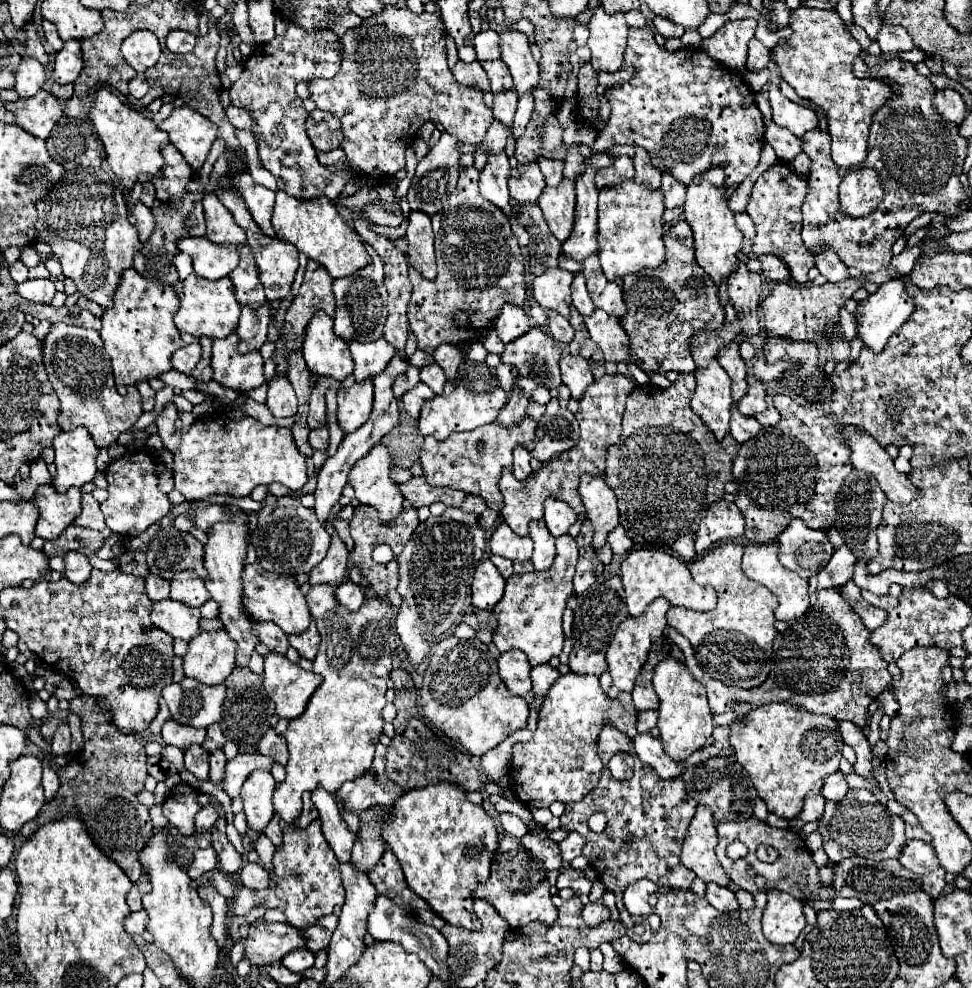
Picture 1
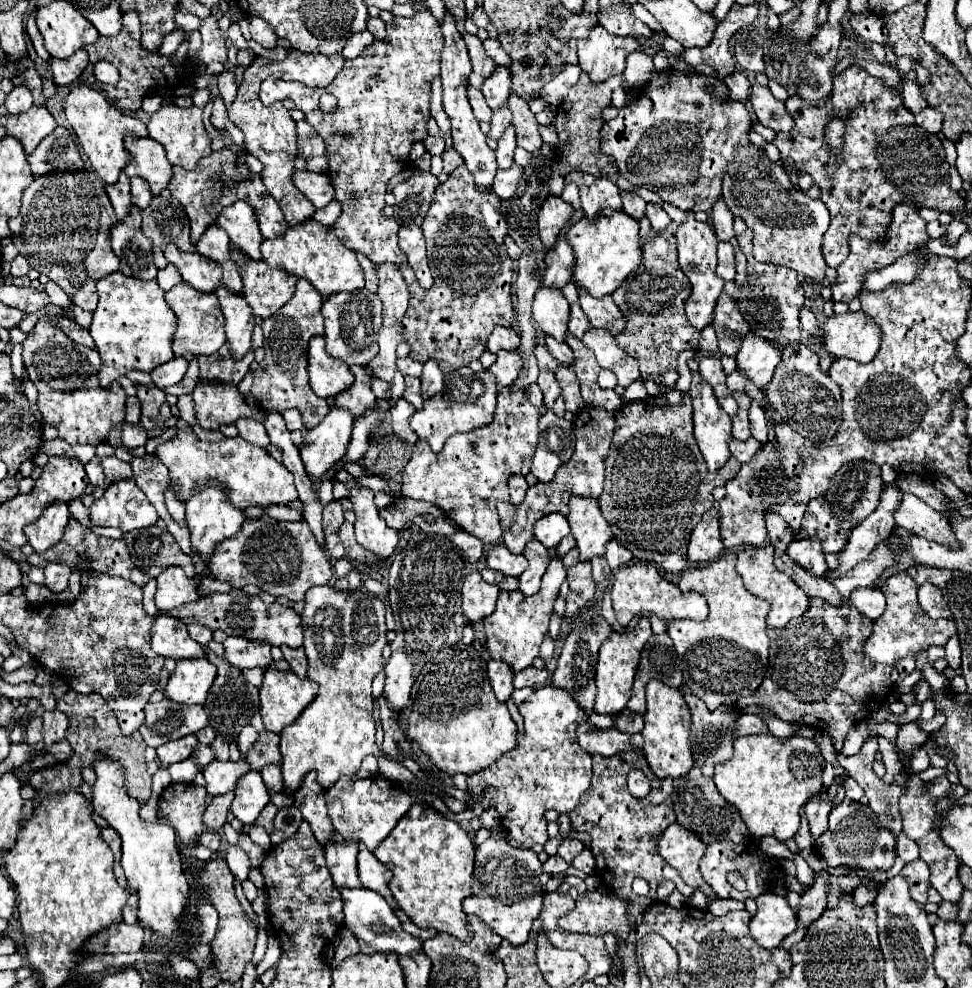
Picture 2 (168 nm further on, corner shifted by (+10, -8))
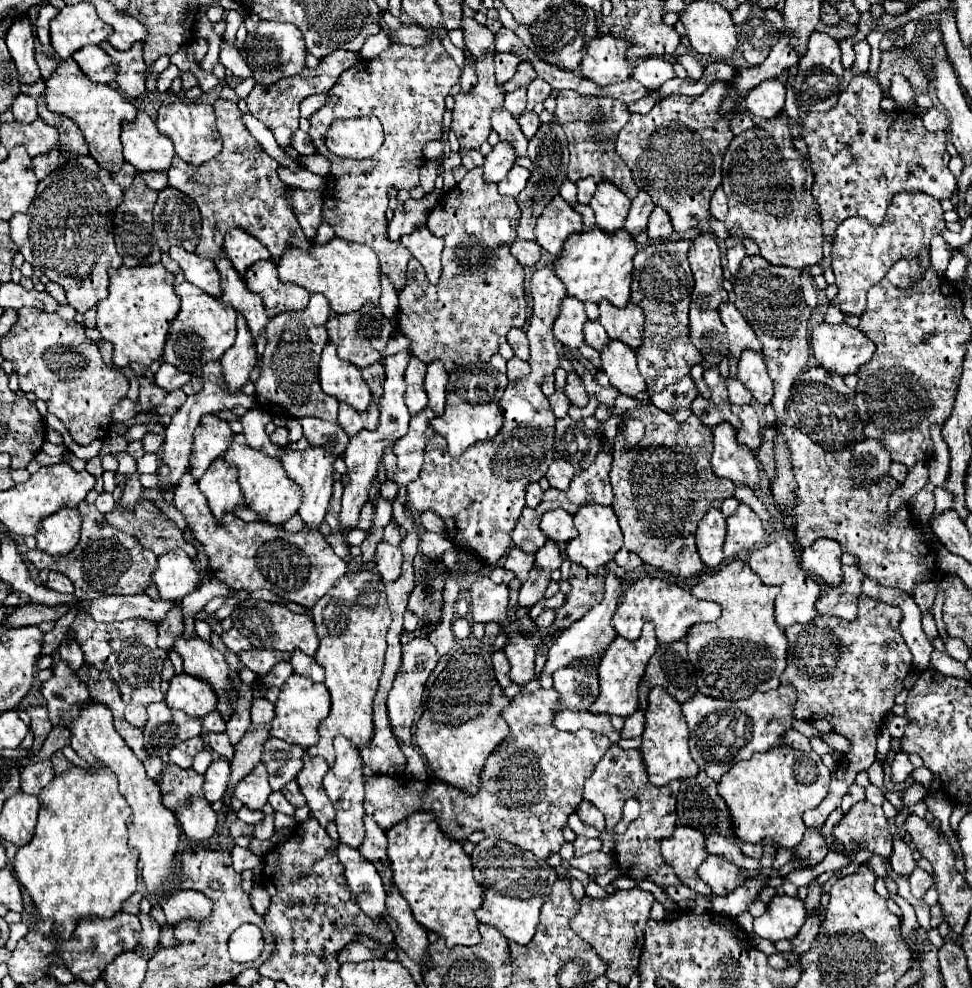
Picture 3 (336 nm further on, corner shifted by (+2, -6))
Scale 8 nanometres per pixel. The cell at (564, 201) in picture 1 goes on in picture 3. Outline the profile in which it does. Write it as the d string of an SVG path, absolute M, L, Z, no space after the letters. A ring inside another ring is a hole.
M558 195L548 203L546 211L542 211L536 225L536 243L548 251L550 255L558 255L562 251L562 243L568 235L584 231L582 217Z

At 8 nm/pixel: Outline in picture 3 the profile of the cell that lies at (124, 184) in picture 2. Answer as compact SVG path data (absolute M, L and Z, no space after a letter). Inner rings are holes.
M124 163L118 173L112 173L112 179L114 179L122 189L128 189L128 187L132 185L134 173L136 173L136 169L134 169L130 163Z

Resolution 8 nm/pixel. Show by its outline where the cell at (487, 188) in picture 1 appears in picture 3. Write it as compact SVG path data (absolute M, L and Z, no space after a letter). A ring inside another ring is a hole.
M466 57L466 65L464 65L464 71L460 75L460 85L462 85L462 91L468 91L472 85L476 83L476 73L474 73L474 63L470 57Z

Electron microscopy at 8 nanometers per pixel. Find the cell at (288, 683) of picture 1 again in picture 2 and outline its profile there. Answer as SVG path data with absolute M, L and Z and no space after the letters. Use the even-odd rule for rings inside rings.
M268 667L260 687L260 715L264 729L280 733L284 727L294 723L298 715L316 697L318 683L300 679L292 671L284 673Z

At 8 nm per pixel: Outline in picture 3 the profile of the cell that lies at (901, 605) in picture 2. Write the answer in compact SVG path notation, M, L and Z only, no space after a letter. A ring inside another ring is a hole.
M934 581L930 583L922 583L914 589L914 595L912 595L918 603L920 609L932 609L934 605L934 597L936 597L936 587L934 587Z

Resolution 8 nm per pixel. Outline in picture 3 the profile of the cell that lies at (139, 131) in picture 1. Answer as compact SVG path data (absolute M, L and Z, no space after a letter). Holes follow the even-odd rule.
M66 59L60 61L50 79L46 79L46 105L52 113L66 115L78 125L90 145L90 155L100 163L102 169L116 173L122 167L124 157L120 143L120 127L124 119L134 119L138 109L120 91L112 89L110 85L92 83L74 59Z

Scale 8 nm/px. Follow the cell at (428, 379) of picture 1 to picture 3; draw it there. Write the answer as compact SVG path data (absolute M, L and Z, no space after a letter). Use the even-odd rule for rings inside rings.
M408 385L406 393L404 393L404 403L410 411L410 415L416 415L418 411L422 411L428 405L428 397L422 385Z

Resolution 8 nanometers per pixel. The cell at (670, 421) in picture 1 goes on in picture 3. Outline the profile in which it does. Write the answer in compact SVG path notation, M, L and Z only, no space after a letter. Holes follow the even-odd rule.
M654 405L628 411L630 417L646 423L646 437L632 451L616 445L610 483L614 491L614 513L618 515L624 547L636 553L646 565L676 577L696 577L704 571L698 557L694 537L698 521L710 507L720 509L722 501L734 497L734 487L728 479L720 479L710 469L712 433L698 423L696 415L678 425L670 415Z

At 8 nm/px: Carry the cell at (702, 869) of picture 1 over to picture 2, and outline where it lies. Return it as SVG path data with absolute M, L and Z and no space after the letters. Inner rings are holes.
M672 823L666 833L662 833L662 839L658 843L658 853L668 865L678 871L684 883L692 889L700 889L708 899L714 899L714 891L710 889L710 885L706 885L706 881L702 881L702 873L698 869L704 851L706 845L678 823Z

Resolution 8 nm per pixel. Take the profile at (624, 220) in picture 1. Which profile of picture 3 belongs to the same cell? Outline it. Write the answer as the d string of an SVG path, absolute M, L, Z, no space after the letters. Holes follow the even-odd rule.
M596 229L580 235L570 235L562 247L562 253L554 259L554 269L564 283L568 297L576 297L584 303L600 303L602 299L606 299L622 309L630 301L630 275L634 255L636 243L630 233L626 233L624 229L616 233Z

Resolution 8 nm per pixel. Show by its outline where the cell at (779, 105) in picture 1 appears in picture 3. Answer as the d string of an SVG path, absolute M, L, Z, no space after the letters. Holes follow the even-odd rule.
M778 79L762 81L758 87L750 91L750 95L744 99L746 109L760 119L774 119L778 111L784 107L784 95L786 87Z

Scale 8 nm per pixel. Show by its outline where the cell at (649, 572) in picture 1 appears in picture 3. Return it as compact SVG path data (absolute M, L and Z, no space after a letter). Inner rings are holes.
M644 577L636 583L632 583L626 591L624 591L624 599L618 605L616 613L614 613L614 621L612 627L614 631L628 639L628 641L636 641L640 637L642 625L646 621L652 621L656 625L656 637L658 643L674 643L686 637L688 629L698 623L698 621L714 621L720 617L720 607L718 603L712 601L700 601L696 597L692 597L688 591L684 591L682 587L668 583L664 579L656 579L656 577Z

